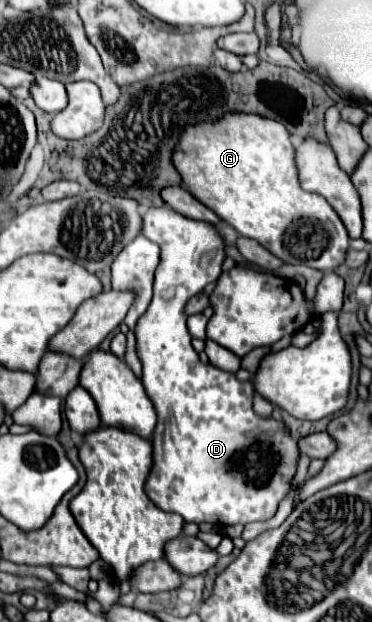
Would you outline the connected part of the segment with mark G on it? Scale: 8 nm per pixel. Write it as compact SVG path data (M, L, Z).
M225 113L217 121L189 125L177 139L171 163L179 171L183 185L197 197L197 201L229 223L239 235L259 241L285 263L303 263L319 271L333 271L345 261L349 235L333 207L323 197L299 187L293 145L289 141L289 131L281 123L253 113Z

